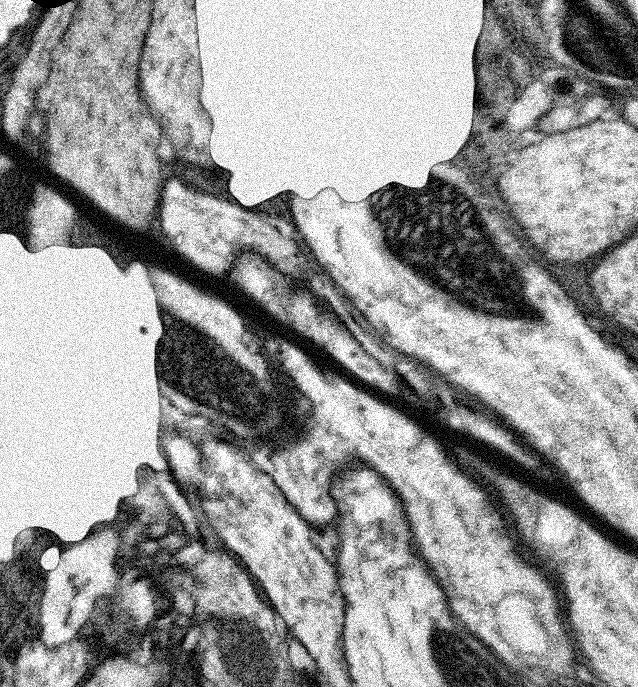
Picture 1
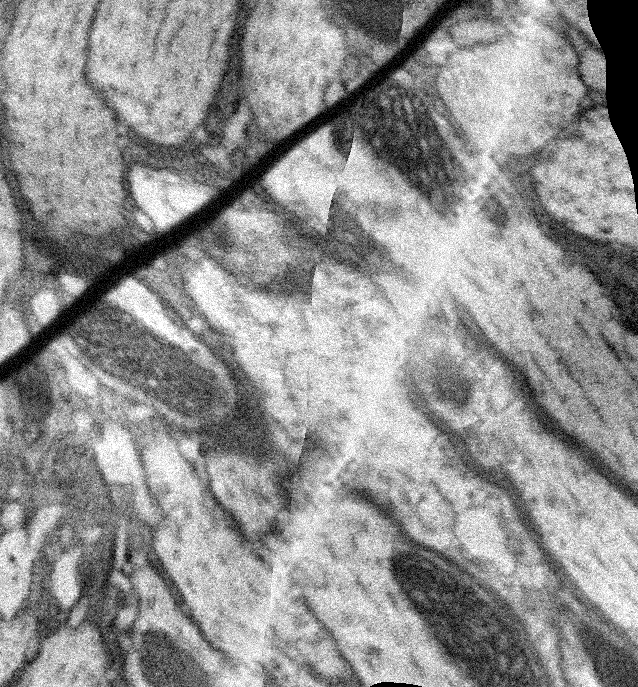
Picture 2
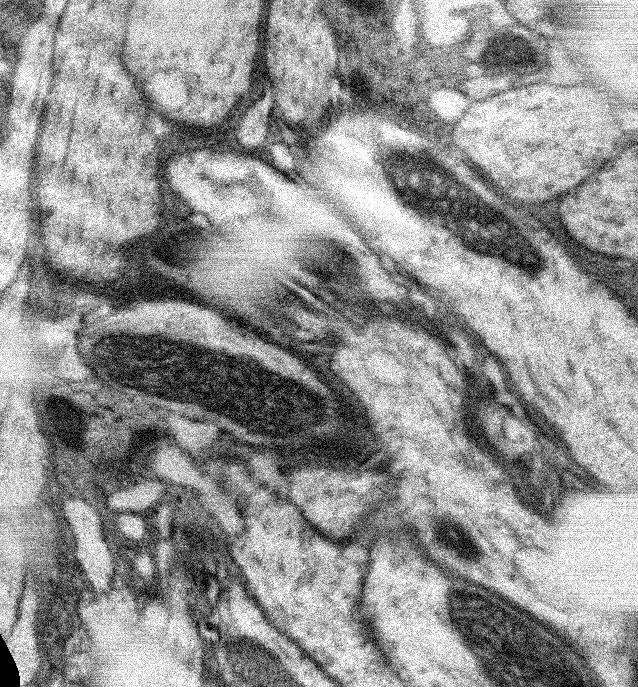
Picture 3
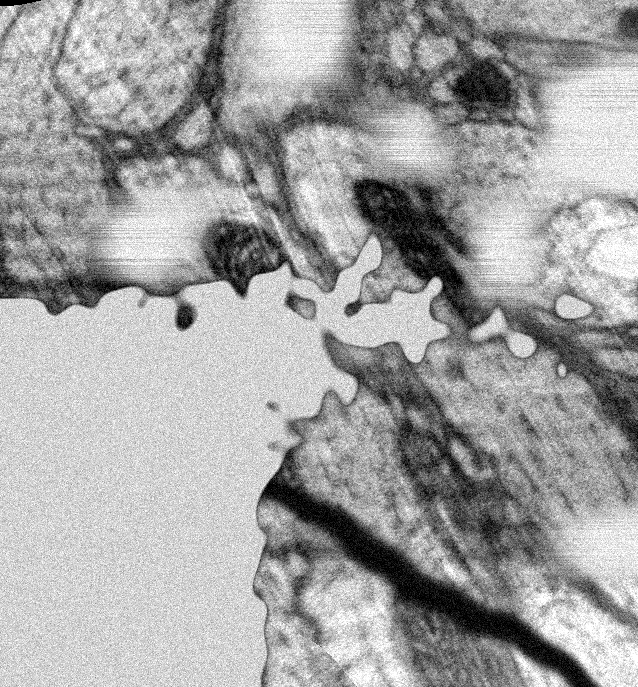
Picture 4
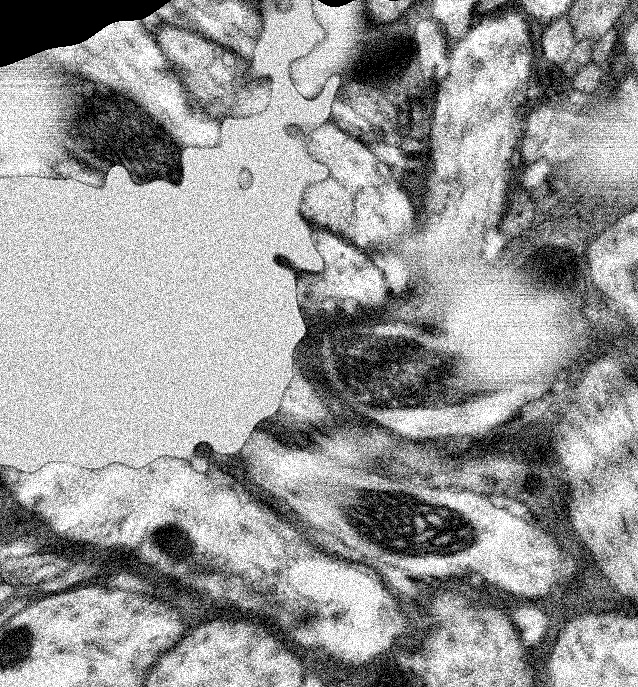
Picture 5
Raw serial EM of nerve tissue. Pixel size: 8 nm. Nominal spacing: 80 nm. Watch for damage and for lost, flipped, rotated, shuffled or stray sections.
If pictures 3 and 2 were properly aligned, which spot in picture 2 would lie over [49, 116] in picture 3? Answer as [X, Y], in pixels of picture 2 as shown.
[11, 125]

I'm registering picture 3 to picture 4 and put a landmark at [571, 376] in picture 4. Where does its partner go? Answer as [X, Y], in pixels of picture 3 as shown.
[624, 333]

